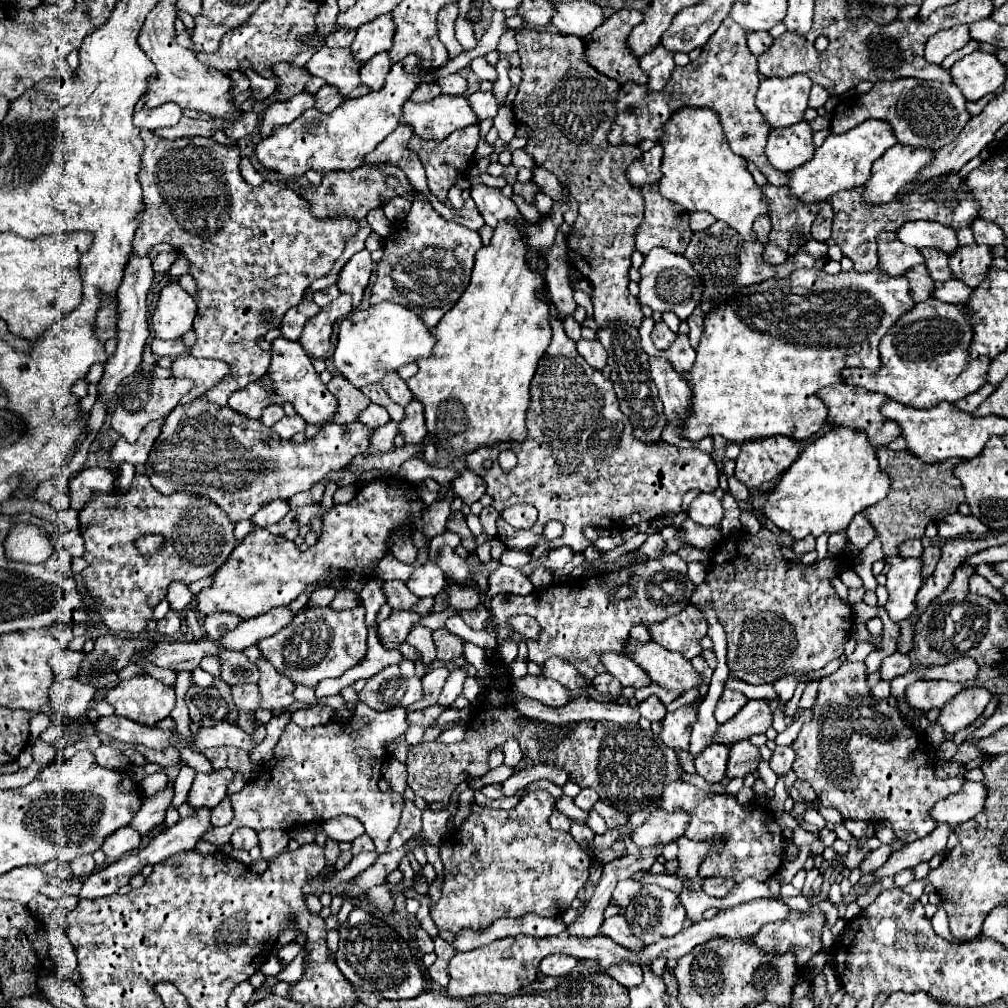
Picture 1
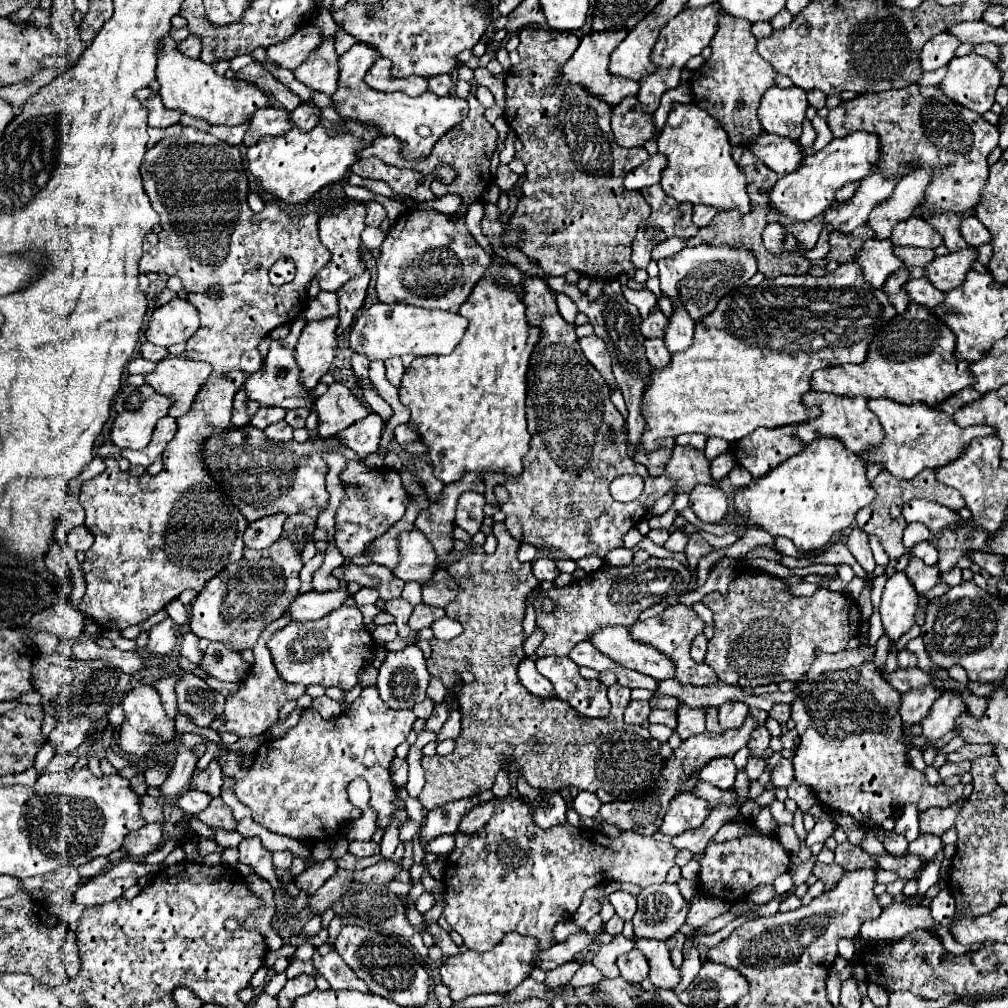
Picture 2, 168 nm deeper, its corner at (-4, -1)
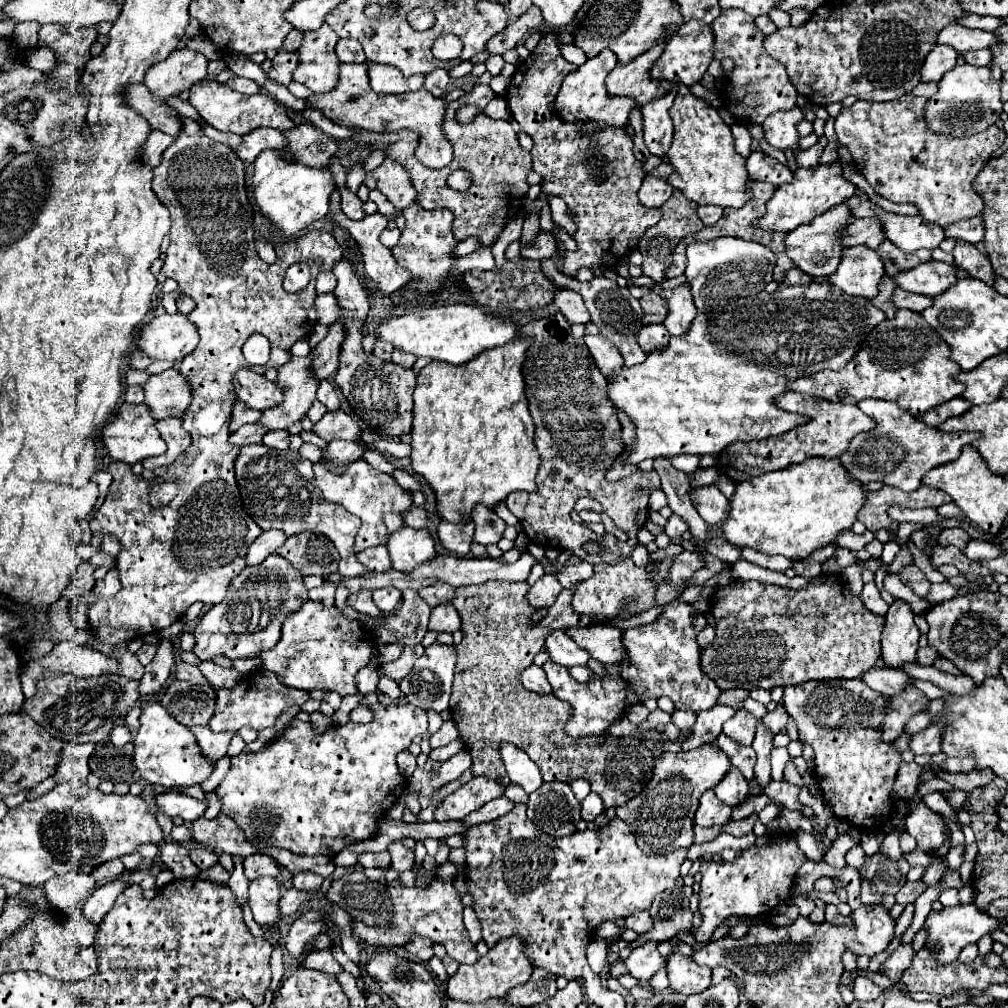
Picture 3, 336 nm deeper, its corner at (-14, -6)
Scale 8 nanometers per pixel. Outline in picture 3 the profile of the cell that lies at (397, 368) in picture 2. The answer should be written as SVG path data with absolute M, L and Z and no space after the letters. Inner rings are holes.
M393 351L393 363L395 365L399 365L399 367L403 367L403 369L411 369L413 367L413 363L415 363L415 355L409 355L409 353L401 353L401 351Z

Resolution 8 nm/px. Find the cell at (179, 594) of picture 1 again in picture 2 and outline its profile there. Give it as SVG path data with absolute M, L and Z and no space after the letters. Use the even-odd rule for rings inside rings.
M173 600L171 604L167 604L167 606L165 606L165 610L167 610L169 618L173 618L179 626L187 622L187 610L185 610L185 606L183 606L179 600Z

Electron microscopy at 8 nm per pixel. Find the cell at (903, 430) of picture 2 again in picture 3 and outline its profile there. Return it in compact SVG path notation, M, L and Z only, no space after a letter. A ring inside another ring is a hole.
M863 399L859 403L859 409L873 417L877 421L877 427L867 435L869 439L853 439L847 453L843 453L839 459L843 467L863 485L871 481L881 481L903 491L915 491L921 487L927 471L955 461L965 445L979 439L979 433L943 433L941 429L931 427L915 415L899 409L899 405L895 405L893 401Z

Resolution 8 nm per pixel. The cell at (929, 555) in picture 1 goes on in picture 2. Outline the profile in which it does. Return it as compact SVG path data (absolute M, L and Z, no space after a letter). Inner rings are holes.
M915 556L909 558L909 564L905 568L905 574L909 576L909 582L913 584L913 588L919 594L925 594L927 590L931 590L935 586L935 582L939 580L937 566L929 568L927 564L921 564L921 560L917 560Z

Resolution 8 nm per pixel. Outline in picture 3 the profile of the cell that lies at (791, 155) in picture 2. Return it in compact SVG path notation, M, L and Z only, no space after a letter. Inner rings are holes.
M753 151L747 159L747 171L751 179L757 181L769 181L773 185L783 185L793 181L793 171L785 165L775 161L775 157L763 153L763 151Z

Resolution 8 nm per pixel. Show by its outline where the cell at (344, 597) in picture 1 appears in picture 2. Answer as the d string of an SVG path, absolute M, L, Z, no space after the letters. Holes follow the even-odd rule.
M361 588L355 596L355 604L357 606L365 606L365 604L375 604L379 600L379 592L375 588Z

